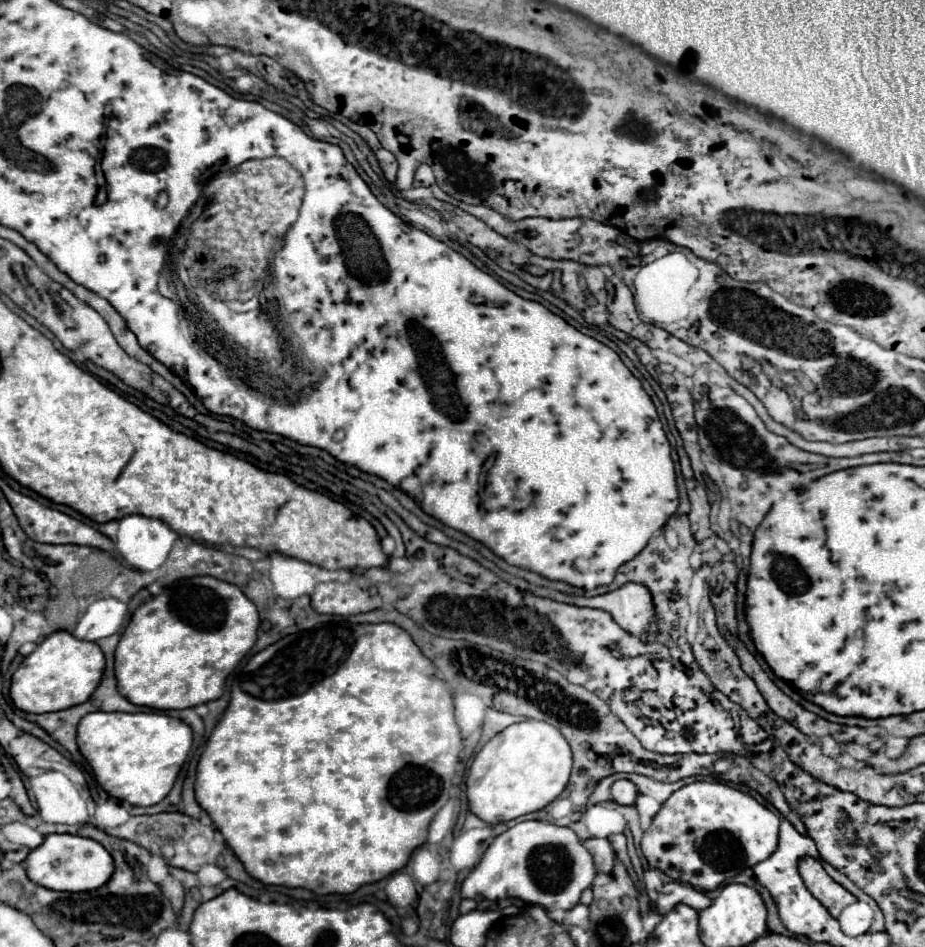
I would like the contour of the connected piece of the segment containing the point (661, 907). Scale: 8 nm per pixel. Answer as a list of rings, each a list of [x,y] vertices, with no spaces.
[[[681,883],[663,885],[663,889],[659,893],[659,899],[657,899],[657,911],[661,915],[665,915],[677,903],[685,903],[685,905],[697,909],[697,911],[703,911],[705,907],[711,905],[711,899],[705,893],[701,893],[701,891],[697,891],[697,889],[689,887],[689,885],[681,885]]]

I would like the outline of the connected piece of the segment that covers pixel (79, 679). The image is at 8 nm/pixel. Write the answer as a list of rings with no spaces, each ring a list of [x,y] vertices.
[[[57,631],[39,643],[37,649],[27,657],[27,663],[23,659],[19,669],[13,673],[11,699],[17,709],[27,713],[61,711],[85,703],[101,683],[103,671],[105,655],[97,643],[75,639],[67,631]]]

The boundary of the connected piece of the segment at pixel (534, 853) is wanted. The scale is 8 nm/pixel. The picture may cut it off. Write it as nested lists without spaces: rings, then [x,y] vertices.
[[[521,821],[501,833],[483,853],[481,863],[469,873],[461,885],[461,895],[473,901],[503,901],[521,899],[529,905],[539,905],[545,911],[573,909],[579,903],[581,891],[591,887],[595,865],[583,841],[569,827],[559,827],[549,821]]]

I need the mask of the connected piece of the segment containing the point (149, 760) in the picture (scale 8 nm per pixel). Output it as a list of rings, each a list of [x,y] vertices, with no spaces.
[[[103,713],[85,715],[77,725],[77,745],[81,755],[93,767],[97,783],[113,797],[137,807],[149,807],[163,801],[193,743],[191,727],[163,713]]]

